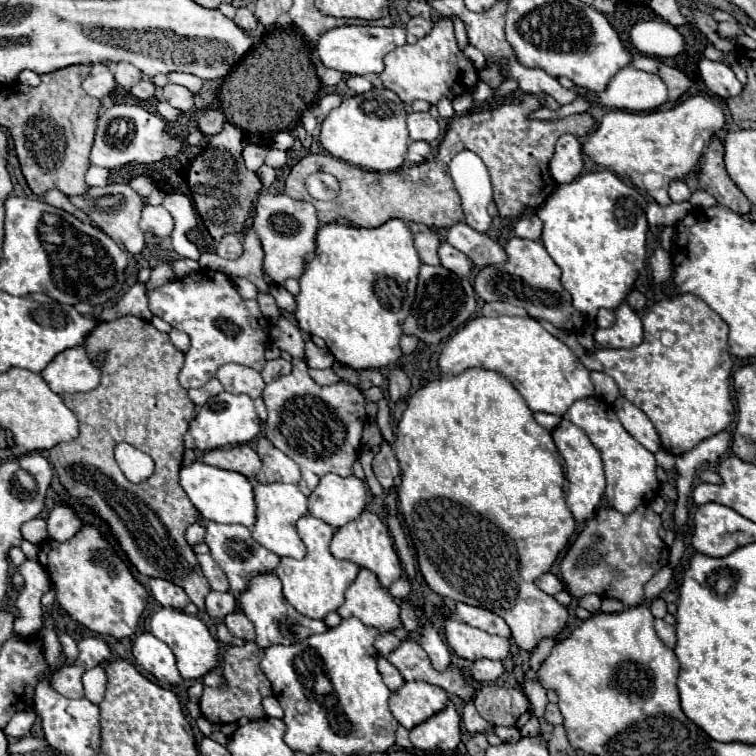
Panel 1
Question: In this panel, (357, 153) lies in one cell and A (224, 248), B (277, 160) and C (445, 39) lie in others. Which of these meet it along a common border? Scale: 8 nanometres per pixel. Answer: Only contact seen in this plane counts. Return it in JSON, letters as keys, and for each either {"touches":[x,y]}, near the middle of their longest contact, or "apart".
{"A":"apart","B":"apart","C":{"touches":[394,92]}}

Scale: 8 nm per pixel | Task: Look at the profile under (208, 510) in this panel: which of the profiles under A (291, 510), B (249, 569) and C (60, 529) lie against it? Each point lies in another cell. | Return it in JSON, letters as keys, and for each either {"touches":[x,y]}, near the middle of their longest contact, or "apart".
{"A":{"touches":[254,505]},"B":{"touches":[229,524]},"C":"apart"}

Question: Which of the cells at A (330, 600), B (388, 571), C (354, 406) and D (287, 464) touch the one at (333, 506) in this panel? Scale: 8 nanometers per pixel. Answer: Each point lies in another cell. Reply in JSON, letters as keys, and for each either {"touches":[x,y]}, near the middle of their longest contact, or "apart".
{"A":{"touches":[322,520]},"B":{"touches":[350,520]},"C":{"touches":[324,476]},"D":"apart"}

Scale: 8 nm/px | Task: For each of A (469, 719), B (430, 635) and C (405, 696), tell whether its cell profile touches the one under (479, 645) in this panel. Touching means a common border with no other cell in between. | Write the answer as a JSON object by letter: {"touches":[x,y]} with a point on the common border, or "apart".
{"A":"apart","B":{"touches":[446,643]},"C":"apart"}

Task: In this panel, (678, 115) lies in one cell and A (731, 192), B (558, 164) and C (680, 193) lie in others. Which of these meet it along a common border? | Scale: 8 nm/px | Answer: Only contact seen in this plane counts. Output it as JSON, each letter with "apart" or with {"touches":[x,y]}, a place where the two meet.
{"A":{"touches":[705,147]},"B":{"touches":[581,146]},"C":{"touches":[668,188]}}

